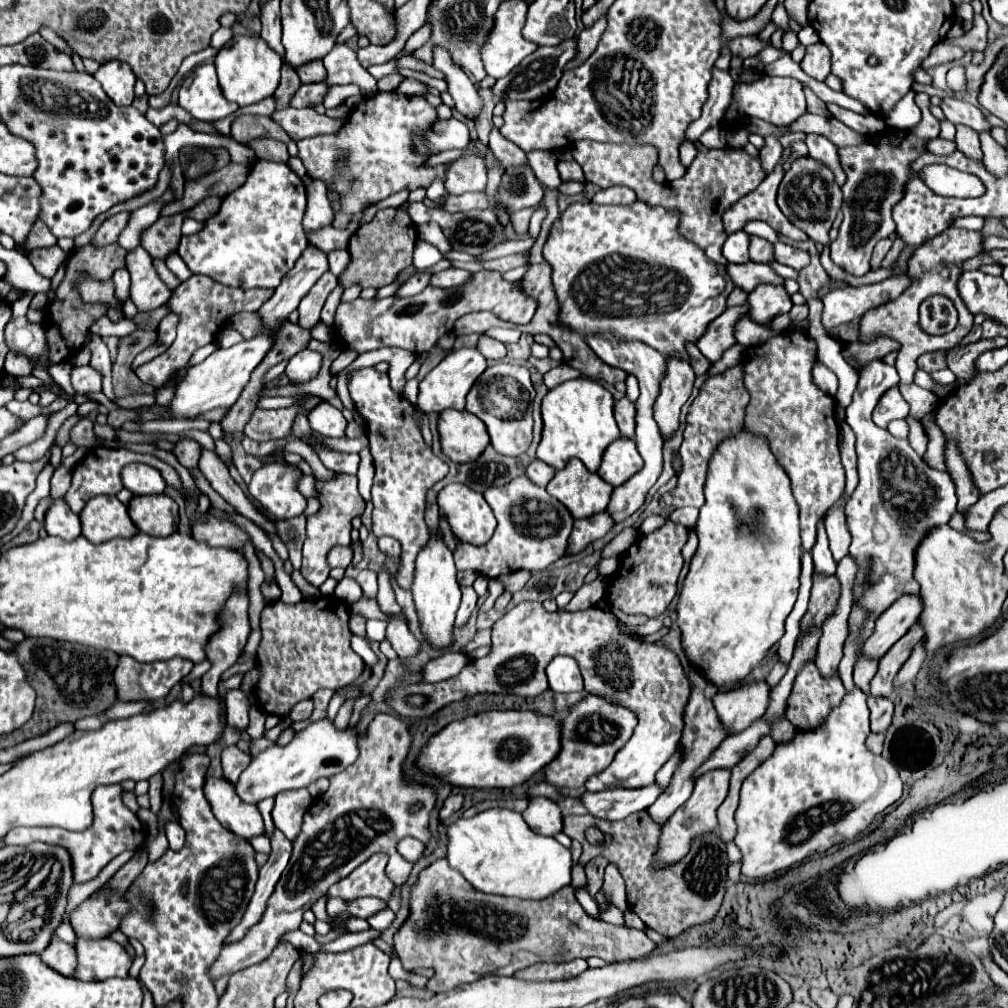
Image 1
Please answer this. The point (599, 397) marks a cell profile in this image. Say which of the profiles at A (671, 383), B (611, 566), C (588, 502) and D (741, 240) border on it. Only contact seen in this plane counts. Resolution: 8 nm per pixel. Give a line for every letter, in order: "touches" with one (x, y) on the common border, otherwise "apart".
A: apart
B: apart
C: touches (582, 464)
D: apart

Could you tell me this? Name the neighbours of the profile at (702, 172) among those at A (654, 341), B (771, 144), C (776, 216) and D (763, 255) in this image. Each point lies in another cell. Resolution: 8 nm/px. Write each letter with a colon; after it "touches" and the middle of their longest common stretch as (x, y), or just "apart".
A: touches (681, 232)
B: touches (763, 164)
C: touches (737, 202)
D: apart

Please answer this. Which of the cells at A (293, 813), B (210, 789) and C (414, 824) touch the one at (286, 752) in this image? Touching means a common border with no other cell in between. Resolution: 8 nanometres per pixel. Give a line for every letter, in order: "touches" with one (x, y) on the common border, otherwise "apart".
A: touches (290, 790)
B: touches (240, 797)
C: touches (349, 764)

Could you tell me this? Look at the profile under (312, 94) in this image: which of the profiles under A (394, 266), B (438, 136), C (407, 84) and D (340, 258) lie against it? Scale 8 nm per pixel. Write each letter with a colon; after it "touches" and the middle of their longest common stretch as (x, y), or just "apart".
A: apart
B: apart
C: apart
D: apart

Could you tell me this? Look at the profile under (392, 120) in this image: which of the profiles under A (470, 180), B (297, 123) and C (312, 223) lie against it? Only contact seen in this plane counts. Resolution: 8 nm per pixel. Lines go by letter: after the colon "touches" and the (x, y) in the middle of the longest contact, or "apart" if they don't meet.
A: touches (446, 171)
B: touches (322, 133)
C: touches (322, 182)

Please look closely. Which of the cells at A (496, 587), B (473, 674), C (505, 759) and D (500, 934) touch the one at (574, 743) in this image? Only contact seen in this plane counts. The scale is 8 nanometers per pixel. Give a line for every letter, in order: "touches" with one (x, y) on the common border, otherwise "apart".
A: apart
B: touches (626, 741)
C: touches (560, 747)
D: apart

